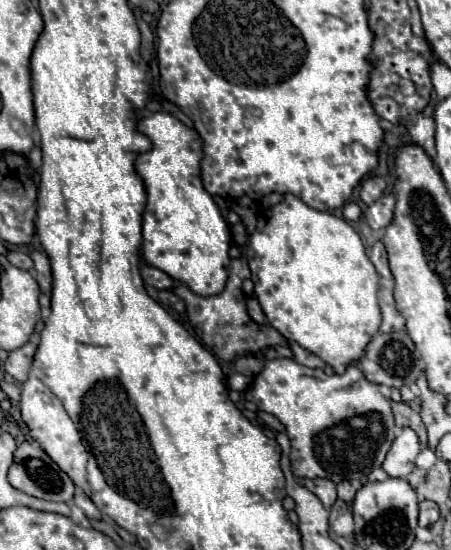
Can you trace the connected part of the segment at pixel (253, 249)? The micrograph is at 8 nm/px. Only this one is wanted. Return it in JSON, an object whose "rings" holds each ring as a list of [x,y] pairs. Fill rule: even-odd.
{"rings":[[[288,193],[282,203],[266,211],[266,219],[258,221],[250,239],[246,259],[252,271],[254,293],[268,323],[286,339],[316,353],[334,369],[334,373],[342,375],[352,361],[364,355],[372,335],[380,327],[380,309],[376,299],[378,275],[364,253],[360,235],[344,219],[316,211]]]}

